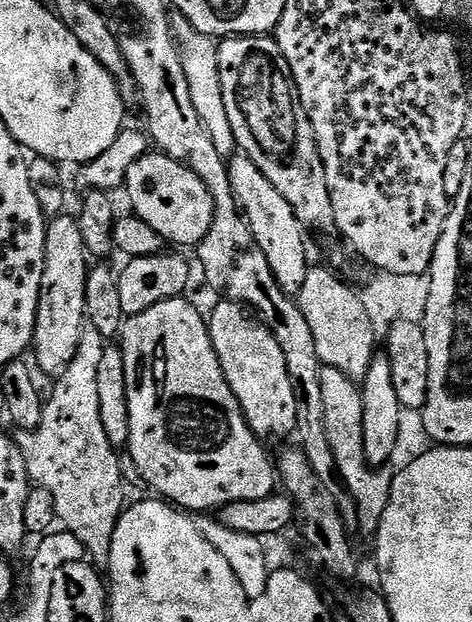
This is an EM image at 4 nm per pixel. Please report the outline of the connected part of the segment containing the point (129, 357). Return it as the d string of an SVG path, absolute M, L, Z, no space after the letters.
M173 297L141 311L135 316L128 317L122 323L119 333L119 347L124 362L124 382L127 386L127 410L129 411L127 453L129 452L130 458L133 459L138 474L157 491L154 493L158 497L164 498L168 503L182 510L188 510L190 513L205 514L210 510L218 510L229 503L247 502L251 499L263 499L265 496L274 495L275 468L271 463L271 456L265 453L261 446L262 441L254 436L253 431L249 429L249 424L245 421L241 407L237 405L237 399L231 390L231 386L225 380L221 363L213 349L206 317L197 313L195 305L188 304L184 297Z

